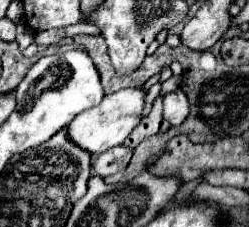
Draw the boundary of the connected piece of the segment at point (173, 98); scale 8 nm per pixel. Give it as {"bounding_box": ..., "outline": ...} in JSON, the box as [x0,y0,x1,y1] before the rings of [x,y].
{"bounding_box":[163,89,189,125],"outline":[[[175,89],[173,93],[167,93],[163,97],[163,117],[173,125],[181,125],[189,115],[189,101],[181,89]]]}

